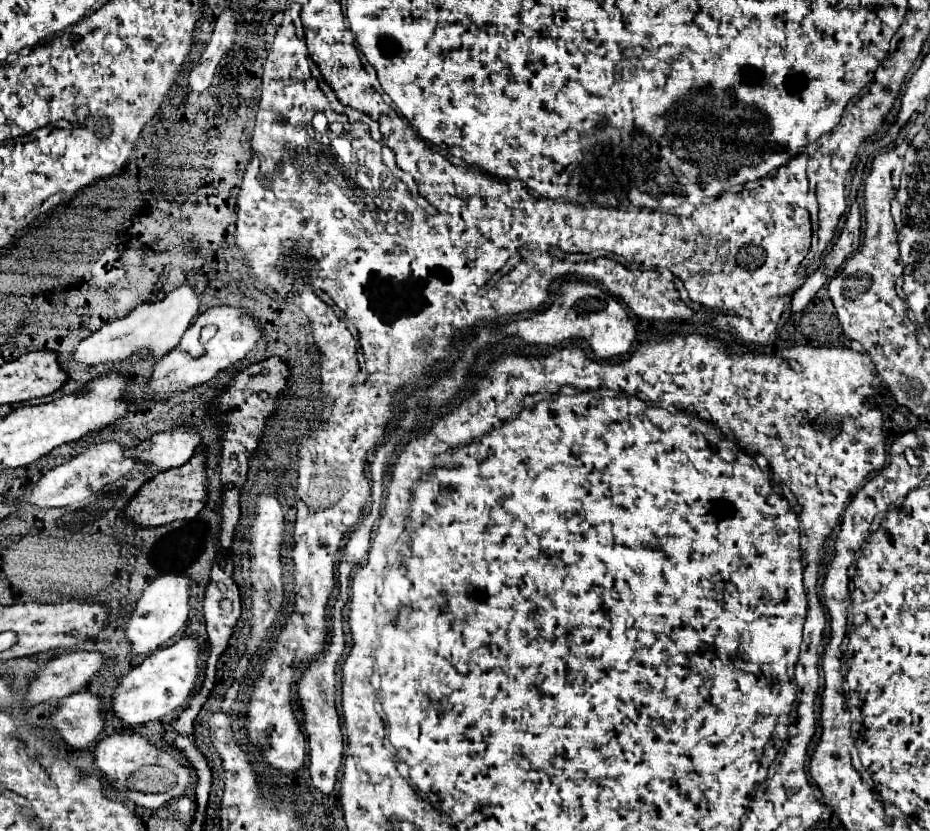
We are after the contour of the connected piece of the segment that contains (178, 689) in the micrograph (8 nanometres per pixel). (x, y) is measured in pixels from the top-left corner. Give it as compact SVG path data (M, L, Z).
M183 636L175 644L149 654L139 666L131 668L129 674L121 678L113 692L113 712L127 724L143 724L183 712L199 682L199 656L201 644L197 636Z

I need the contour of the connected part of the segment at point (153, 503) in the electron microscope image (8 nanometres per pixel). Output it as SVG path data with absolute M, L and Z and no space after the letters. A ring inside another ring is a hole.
M199 446L187 464L159 472L149 482L145 482L137 492L137 496L131 500L129 508L125 510L125 516L139 526L163 526L175 520L195 518L207 502L207 488L209 488L209 476L207 476L207 464L205 464L207 454L209 454L209 448Z

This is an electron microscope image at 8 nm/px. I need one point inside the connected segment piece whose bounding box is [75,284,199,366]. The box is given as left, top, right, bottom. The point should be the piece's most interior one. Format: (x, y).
(155, 328)

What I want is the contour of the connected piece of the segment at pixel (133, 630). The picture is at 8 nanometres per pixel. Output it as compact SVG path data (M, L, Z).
M163 572L149 584L149 588L137 600L131 620L123 624L127 640L133 644L135 654L149 654L151 650L157 650L161 644L165 644L169 638L183 630L191 610L189 606L191 586L193 578L179 572Z

